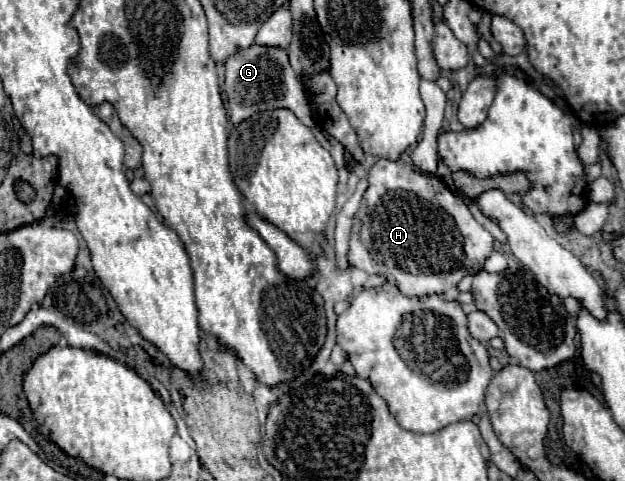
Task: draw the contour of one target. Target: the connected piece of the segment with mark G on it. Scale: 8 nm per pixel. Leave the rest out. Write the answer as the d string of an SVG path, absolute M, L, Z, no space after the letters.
M252 45L248 49L238 49L232 57L226 59L226 79L224 79L224 93L228 101L228 113L234 125L240 125L242 121L250 119L254 113L268 111L268 109L290 109L296 113L296 117L308 125L314 127L312 109L310 109L310 97L302 85L302 81L296 77L288 63L288 53L280 47L262 47Z

